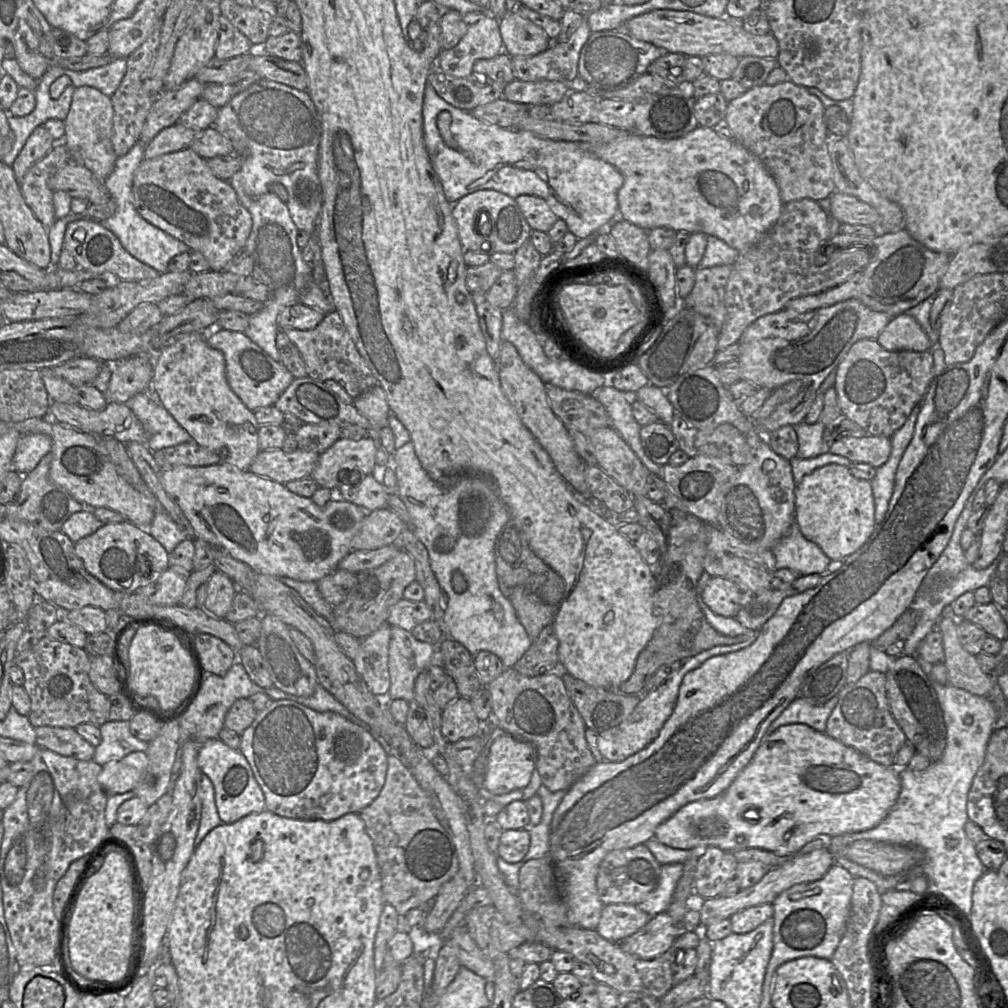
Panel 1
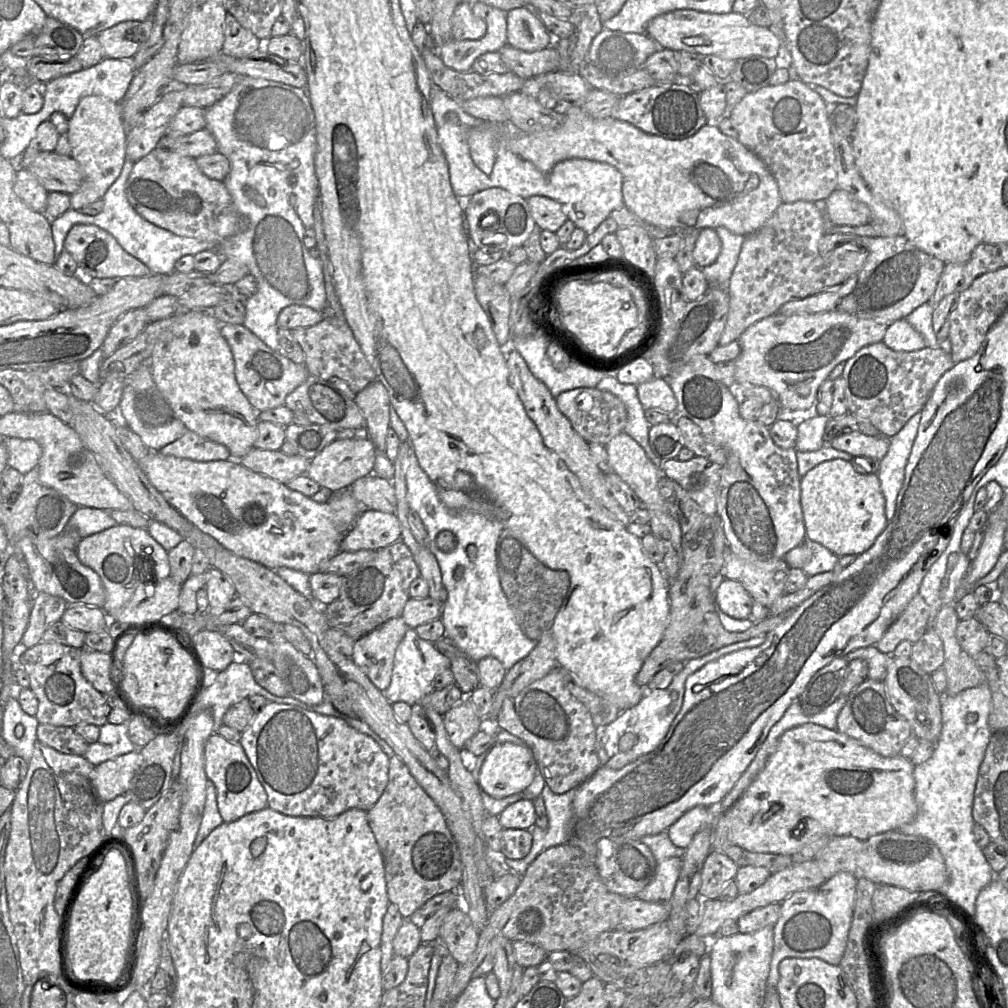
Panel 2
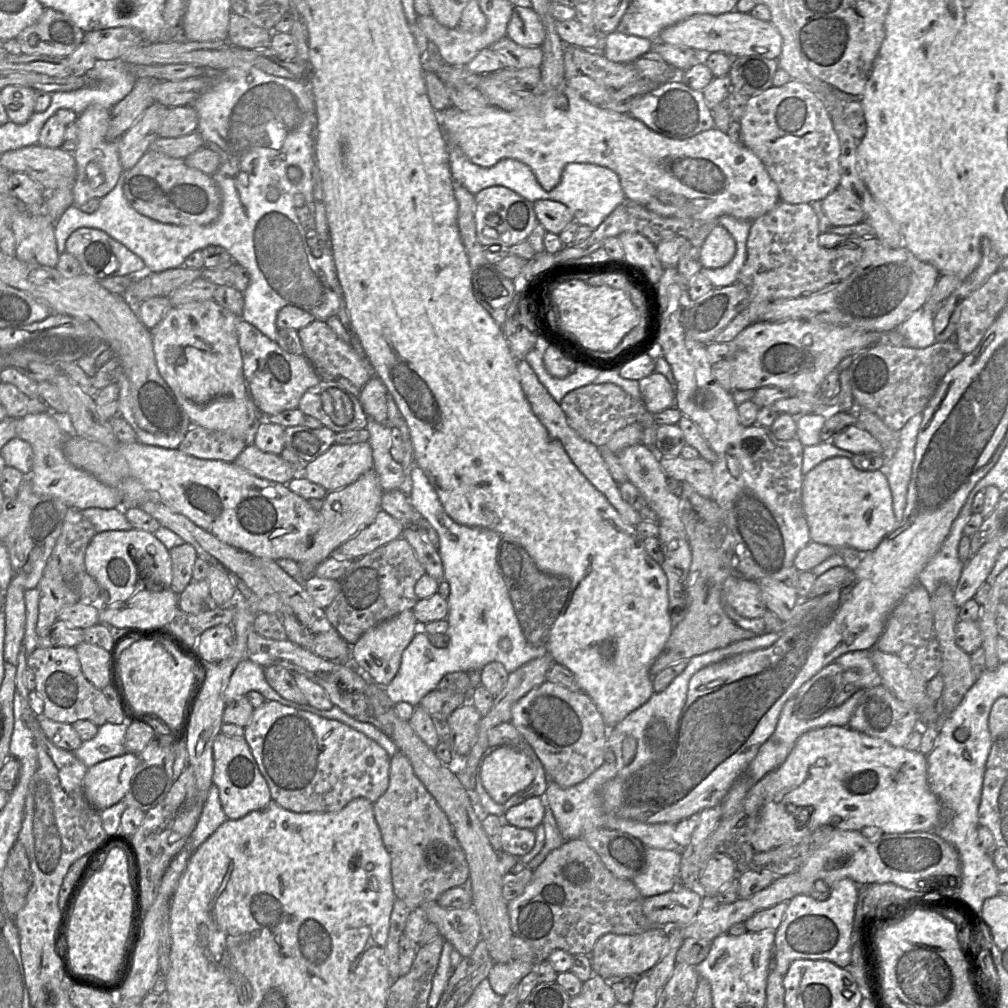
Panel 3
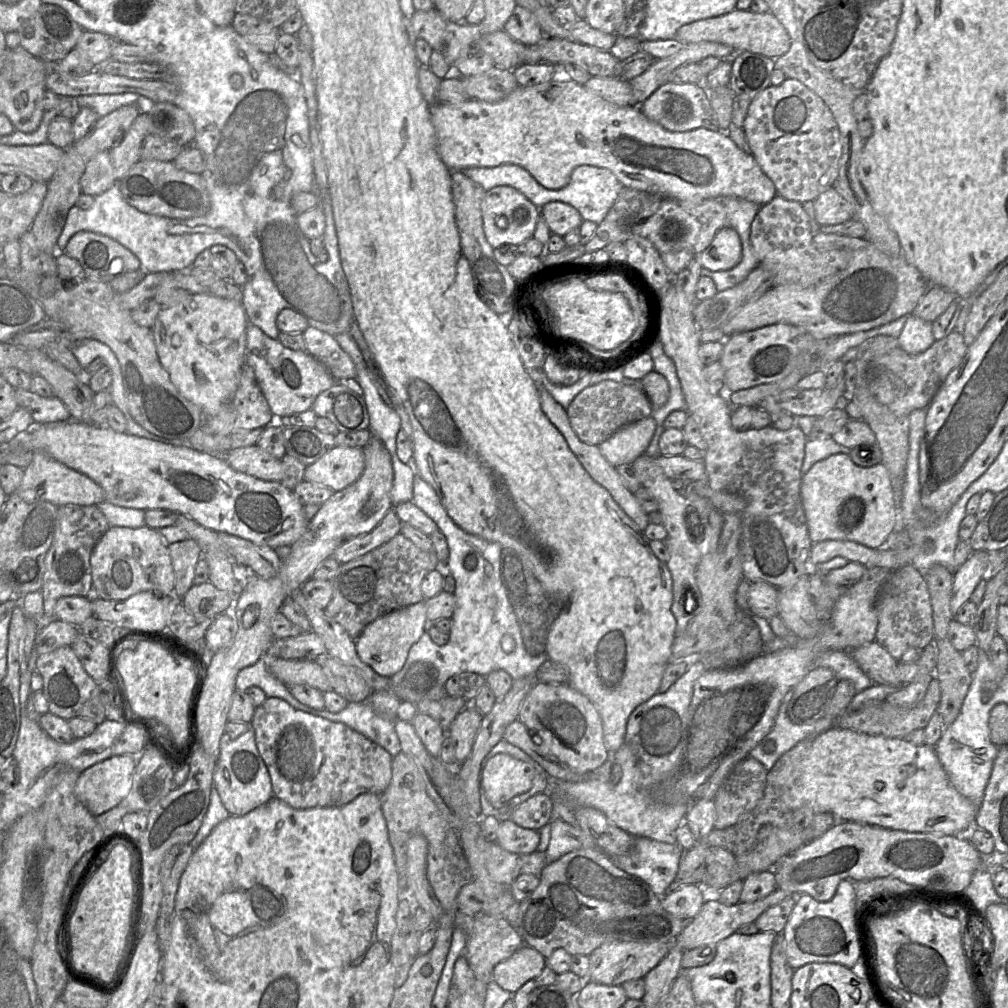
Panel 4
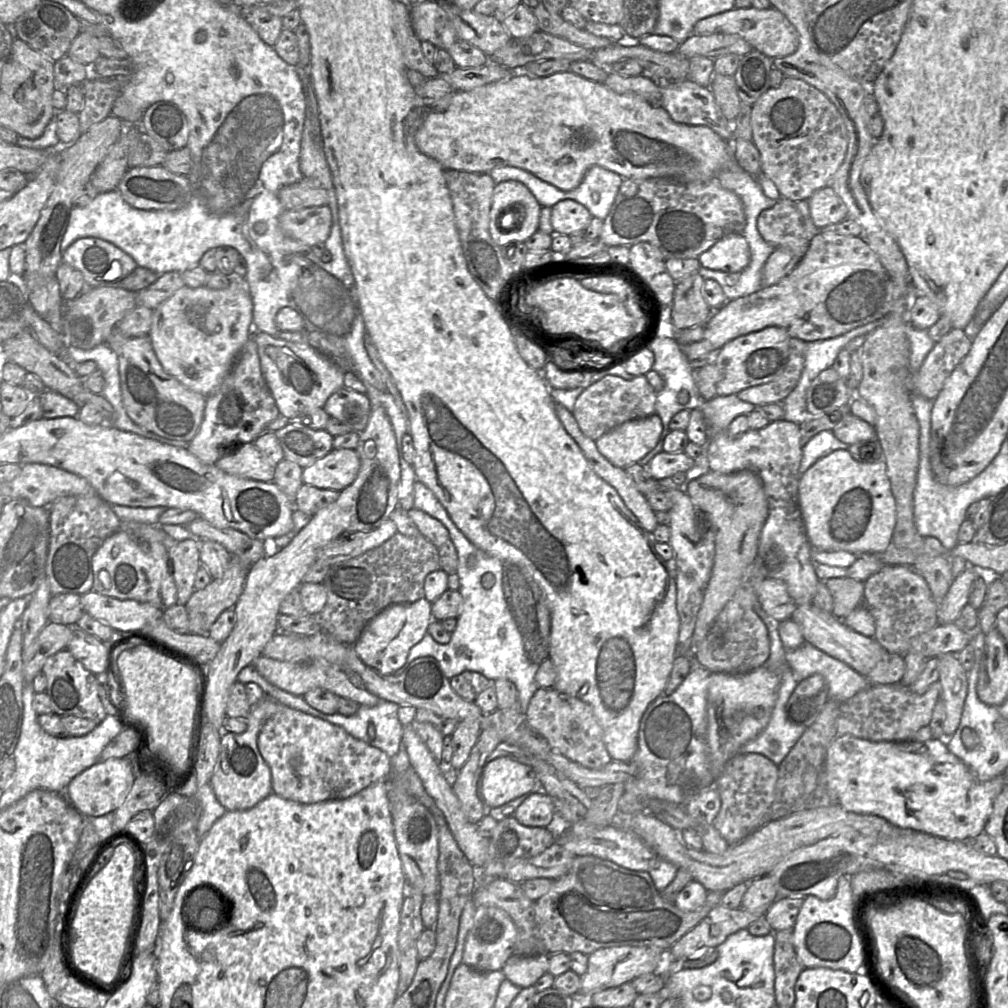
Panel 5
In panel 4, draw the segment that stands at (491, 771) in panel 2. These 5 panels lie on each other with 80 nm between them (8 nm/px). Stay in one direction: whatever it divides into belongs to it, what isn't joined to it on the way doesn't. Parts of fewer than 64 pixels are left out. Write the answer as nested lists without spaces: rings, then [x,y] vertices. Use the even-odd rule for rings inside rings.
[[[508,754],[487,759],[480,772],[480,784],[488,802],[500,808],[513,797],[527,792],[534,779],[534,767]]]

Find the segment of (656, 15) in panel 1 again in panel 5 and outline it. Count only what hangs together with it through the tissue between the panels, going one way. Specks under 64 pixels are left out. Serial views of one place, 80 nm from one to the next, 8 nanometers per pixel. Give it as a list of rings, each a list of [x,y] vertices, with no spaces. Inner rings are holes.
[[[774,7],[767,9],[733,8],[729,11],[701,19],[694,25],[693,33],[710,35],[715,33],[736,34],[746,40],[754,50],[770,59],[793,54],[799,45],[799,33],[787,17]]]

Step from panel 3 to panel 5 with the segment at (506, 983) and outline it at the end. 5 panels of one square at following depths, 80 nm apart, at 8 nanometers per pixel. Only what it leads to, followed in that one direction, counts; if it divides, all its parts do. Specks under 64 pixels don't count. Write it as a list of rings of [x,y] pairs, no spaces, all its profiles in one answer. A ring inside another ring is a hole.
[[[513,954],[501,971],[507,980],[520,988],[533,986],[542,975],[549,971],[550,955],[518,956]]]

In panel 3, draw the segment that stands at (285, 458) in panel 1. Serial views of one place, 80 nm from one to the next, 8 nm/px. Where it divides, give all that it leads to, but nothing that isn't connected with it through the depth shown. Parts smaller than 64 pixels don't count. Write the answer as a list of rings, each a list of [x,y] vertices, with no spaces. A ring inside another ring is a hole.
[[[249,444],[235,459],[237,466],[251,472],[255,476],[281,484],[287,484],[299,475],[297,468],[285,461],[280,455],[260,450]]]

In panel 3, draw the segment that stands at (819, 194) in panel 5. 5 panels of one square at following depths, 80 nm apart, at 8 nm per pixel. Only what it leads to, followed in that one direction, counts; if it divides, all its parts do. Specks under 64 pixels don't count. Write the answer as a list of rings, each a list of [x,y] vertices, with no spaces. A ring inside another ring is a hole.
[[[837,187],[822,200],[822,209],[832,226],[850,226],[865,220],[859,203]]]

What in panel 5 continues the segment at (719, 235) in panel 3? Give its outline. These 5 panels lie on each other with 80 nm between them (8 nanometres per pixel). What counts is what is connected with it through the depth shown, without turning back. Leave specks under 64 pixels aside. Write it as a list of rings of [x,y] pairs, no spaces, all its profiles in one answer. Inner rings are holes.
[[[731,233],[719,239],[698,257],[700,266],[737,273],[744,270],[751,260],[749,244],[742,234]]]

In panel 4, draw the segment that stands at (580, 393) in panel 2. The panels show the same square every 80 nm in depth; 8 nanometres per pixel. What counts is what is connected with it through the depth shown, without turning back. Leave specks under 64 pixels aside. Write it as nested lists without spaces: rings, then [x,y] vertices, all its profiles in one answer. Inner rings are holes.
[[[604,380],[583,389],[572,400],[566,409],[566,412],[569,417],[570,425],[577,436],[588,444],[599,446],[622,426],[651,416],[653,408],[646,394],[642,390],[641,380],[639,385],[625,385],[613,380]]]

